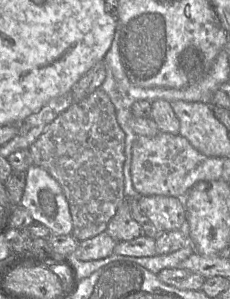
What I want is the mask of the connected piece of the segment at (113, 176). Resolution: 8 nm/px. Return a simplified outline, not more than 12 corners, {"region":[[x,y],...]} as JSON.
{"region":[[98,88],[29,148],[78,242],[125,199],[125,134]]}

